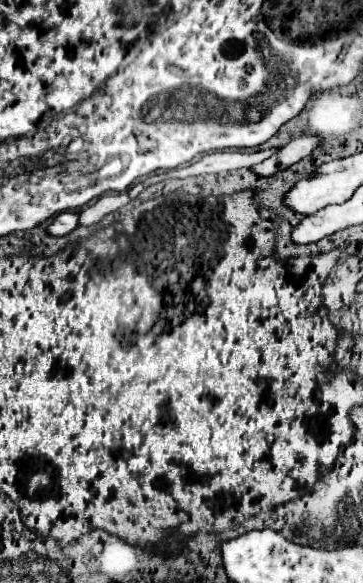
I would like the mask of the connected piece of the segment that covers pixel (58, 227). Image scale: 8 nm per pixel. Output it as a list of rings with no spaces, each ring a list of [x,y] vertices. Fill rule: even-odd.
[[[66,211],[64,215],[58,215],[58,217],[54,219],[54,223],[48,227],[48,233],[50,233],[50,235],[56,235],[56,237],[68,235],[68,233],[74,231],[78,225],[80,225],[80,215],[78,215],[76,211],[72,211],[72,213]]]

